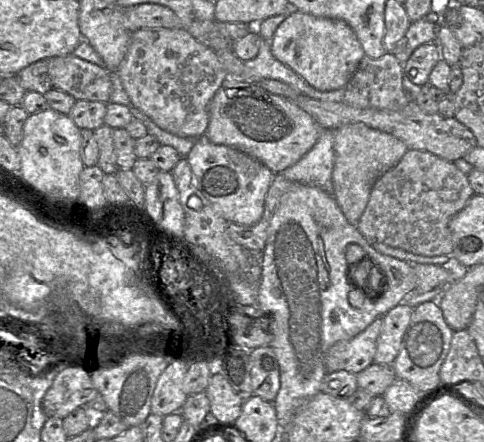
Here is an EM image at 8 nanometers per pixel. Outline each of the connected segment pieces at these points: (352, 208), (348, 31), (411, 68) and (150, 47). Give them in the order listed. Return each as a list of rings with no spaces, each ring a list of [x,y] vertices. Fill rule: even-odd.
[[[349,123],[335,129],[333,147],[333,197],[347,221],[357,226],[375,181],[402,159],[408,147],[395,136],[373,129],[364,123]]]
[[[298,10],[278,26],[269,45],[276,60],[319,91],[344,88],[365,56],[356,34],[346,22],[315,17]]]
[[[436,42],[425,43],[417,47],[403,68],[405,76],[418,86],[429,86],[429,75],[441,59]]]
[[[146,28],[131,33],[126,55],[116,70],[132,104],[161,129],[199,138],[208,123],[208,106],[228,74],[212,49],[183,29]]]

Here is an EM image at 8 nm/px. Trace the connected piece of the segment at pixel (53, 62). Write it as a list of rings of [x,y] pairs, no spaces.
[[[68,54],[50,58],[48,73],[54,89],[76,100],[110,102],[112,82],[105,66]]]

